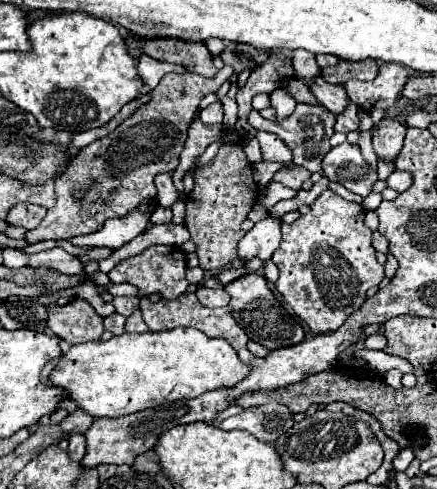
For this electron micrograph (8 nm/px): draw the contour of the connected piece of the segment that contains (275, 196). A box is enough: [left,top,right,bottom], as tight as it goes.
[259,180,295,210]

